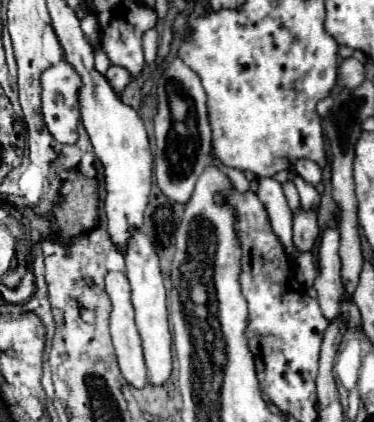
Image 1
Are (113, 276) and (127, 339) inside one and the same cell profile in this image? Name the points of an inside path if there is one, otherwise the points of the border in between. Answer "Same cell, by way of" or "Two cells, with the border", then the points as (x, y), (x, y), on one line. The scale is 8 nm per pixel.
Same cell, by way of (120, 309)

